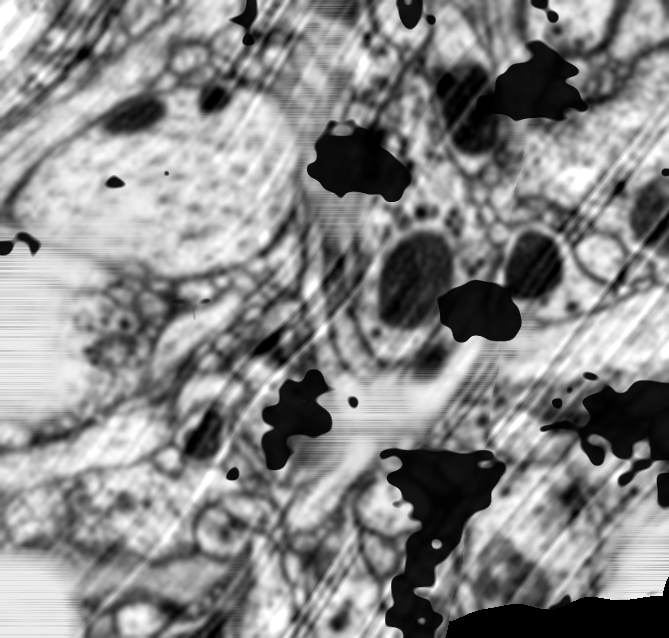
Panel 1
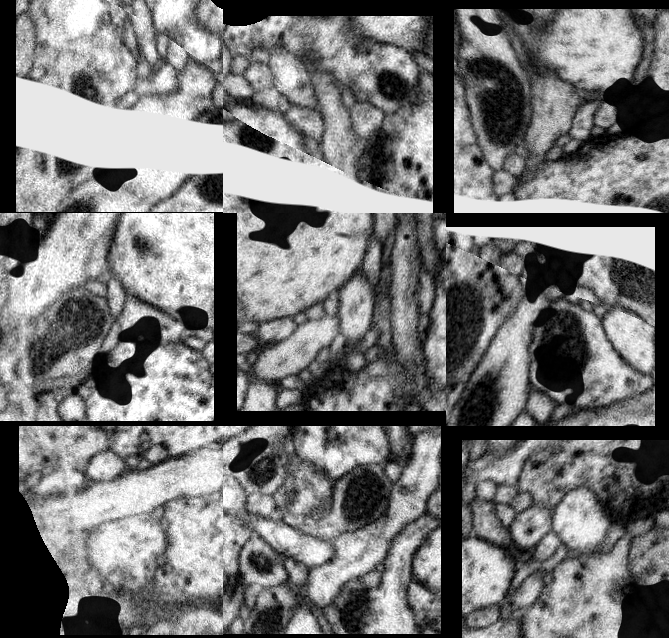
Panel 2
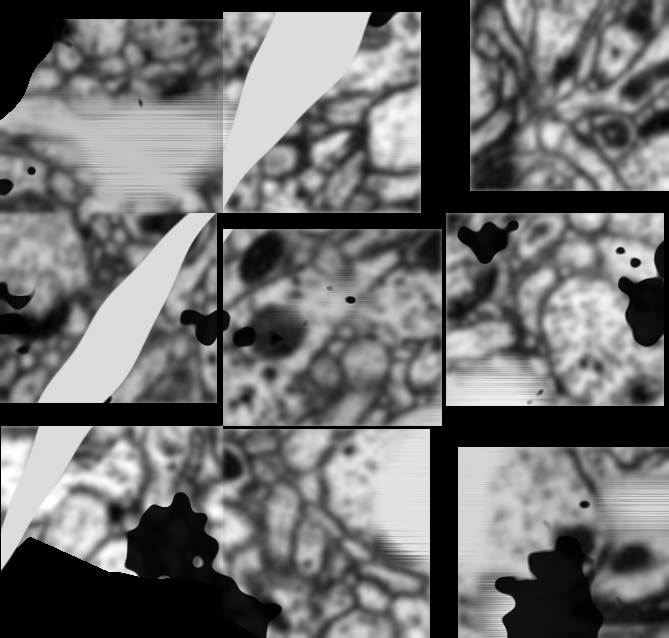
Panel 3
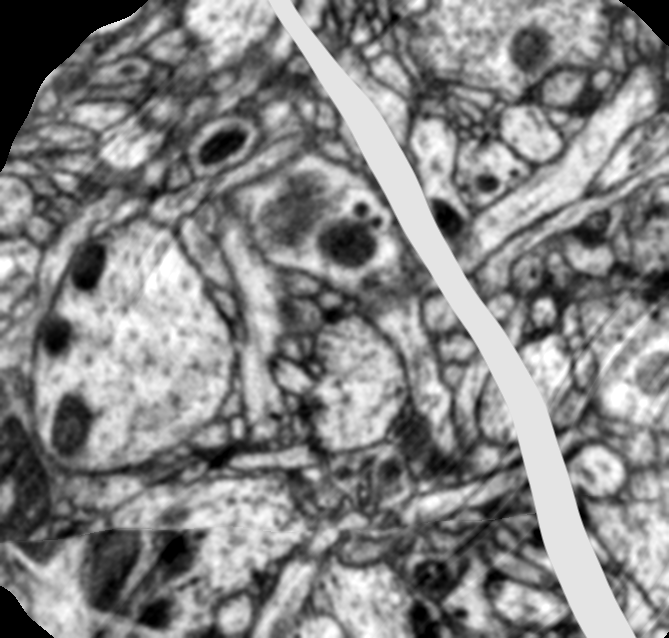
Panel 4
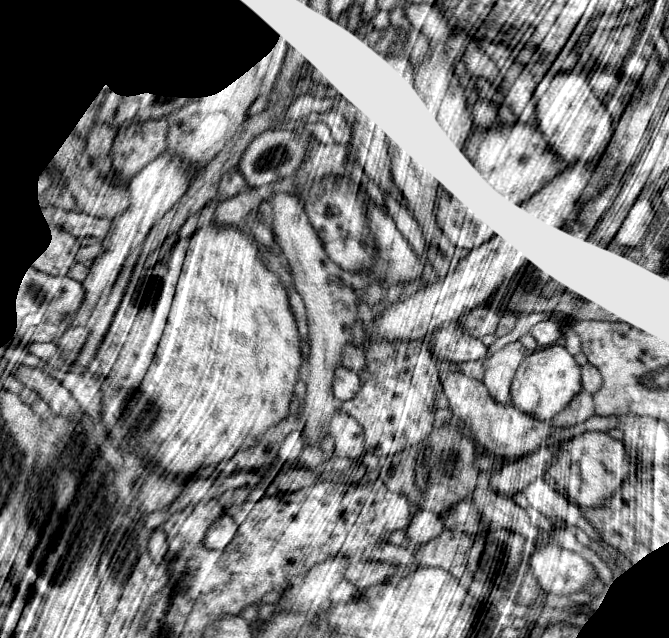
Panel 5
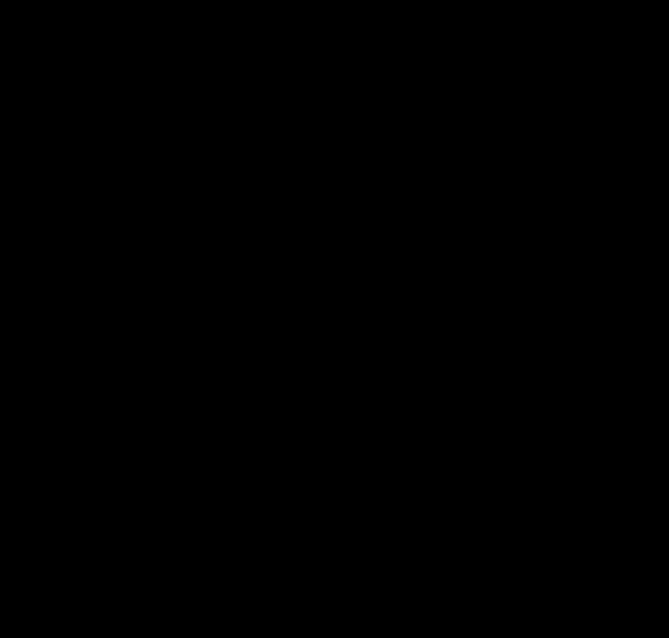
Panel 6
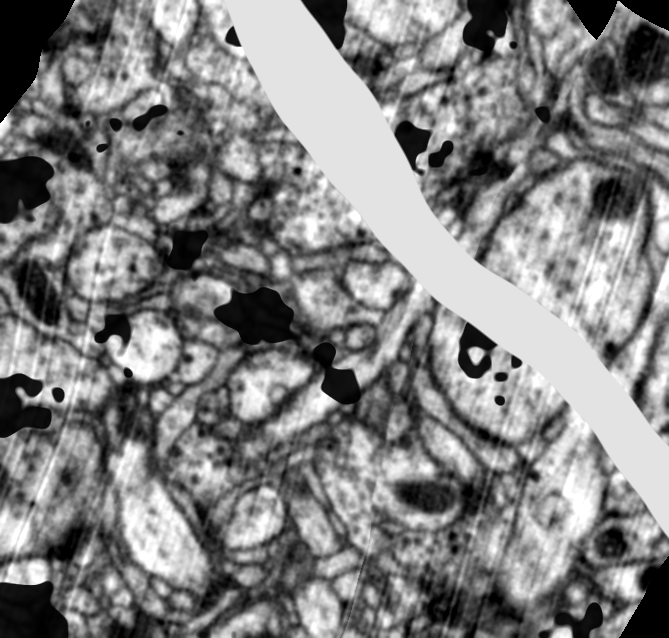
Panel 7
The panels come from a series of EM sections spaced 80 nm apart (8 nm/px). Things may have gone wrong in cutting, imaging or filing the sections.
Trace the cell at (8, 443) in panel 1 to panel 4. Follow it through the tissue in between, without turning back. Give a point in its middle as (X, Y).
(237, 614)

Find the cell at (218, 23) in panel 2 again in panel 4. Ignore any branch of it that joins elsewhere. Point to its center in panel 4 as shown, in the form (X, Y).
(6, 199)

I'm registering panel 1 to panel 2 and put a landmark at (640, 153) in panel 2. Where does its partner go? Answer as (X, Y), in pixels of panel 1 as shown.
(626, 131)

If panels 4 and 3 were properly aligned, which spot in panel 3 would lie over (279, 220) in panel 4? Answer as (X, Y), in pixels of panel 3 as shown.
(267, 385)

